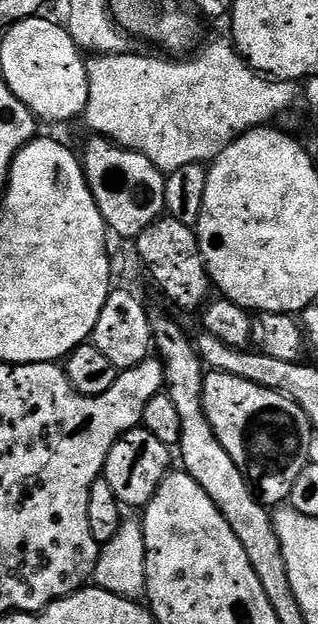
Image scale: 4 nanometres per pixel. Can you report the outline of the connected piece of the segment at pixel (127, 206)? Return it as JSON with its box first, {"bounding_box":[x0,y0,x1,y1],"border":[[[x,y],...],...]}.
{"bounding_box":[82,134,165,241],"border":[[[93,134],[91,138],[84,147],[84,155],[82,151],[82,166],[88,187],[109,232],[115,238],[117,235],[120,239],[134,241],[165,214],[165,172],[159,171],[150,157],[113,143],[103,135]]]}

